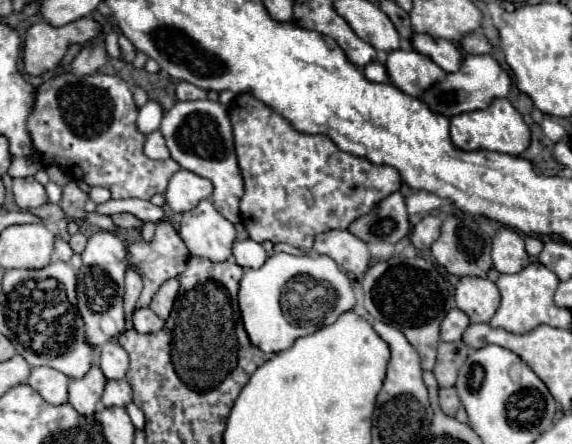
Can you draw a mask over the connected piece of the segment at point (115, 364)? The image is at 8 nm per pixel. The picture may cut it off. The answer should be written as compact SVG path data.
M108 341L102 345L100 369L108 379L124 379L128 371L128 353L120 347L118 341Z

